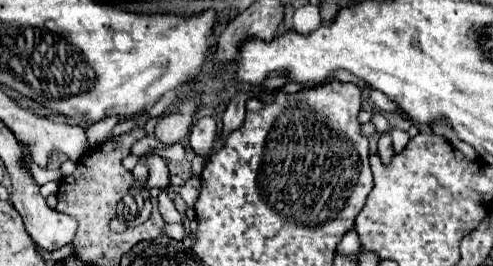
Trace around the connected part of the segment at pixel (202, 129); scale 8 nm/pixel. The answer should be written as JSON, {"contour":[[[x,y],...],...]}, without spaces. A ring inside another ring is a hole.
{"contour":[[[201,117],[191,133],[189,133],[189,143],[191,143],[191,149],[195,151],[195,155],[203,157],[209,153],[209,149],[213,147],[213,141],[215,141],[215,131],[217,131],[217,123],[213,117]]]}

